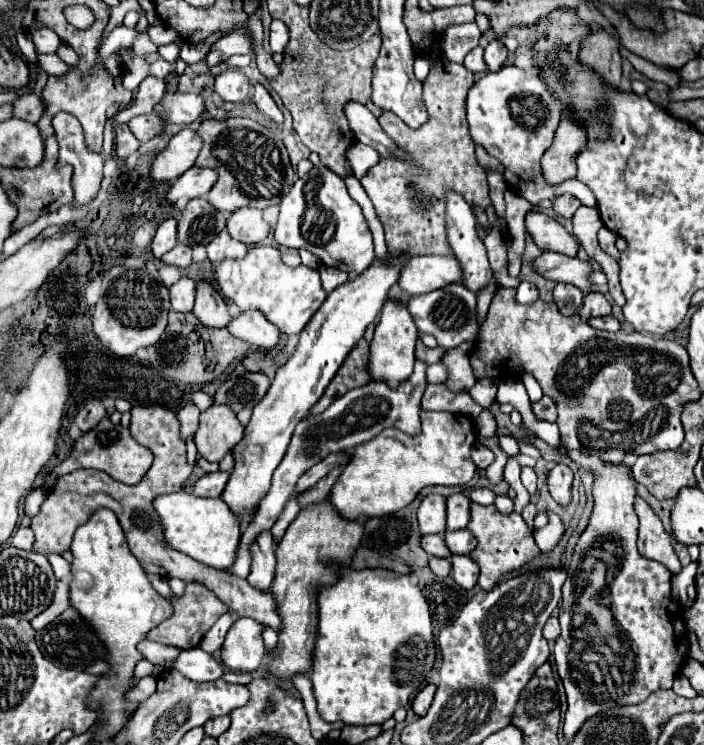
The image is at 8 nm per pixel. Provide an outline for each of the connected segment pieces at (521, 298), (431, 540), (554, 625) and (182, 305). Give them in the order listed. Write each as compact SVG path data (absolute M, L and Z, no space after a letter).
M522 282L518 286L516 298L518 298L518 302L536 302L536 300L540 300L540 292L532 282Z
M432 534L432 536L422 536L422 548L430 554L430 556L440 556L440 558L448 558L450 550L444 544L444 538L440 534Z
M552 616L548 622L546 622L546 626L544 626L544 638L546 640L556 640L558 636L560 636L560 622L558 622L558 618L556 616Z
M180 278L174 286L170 286L170 302L178 312L190 312L194 306L194 290L196 282L190 278Z

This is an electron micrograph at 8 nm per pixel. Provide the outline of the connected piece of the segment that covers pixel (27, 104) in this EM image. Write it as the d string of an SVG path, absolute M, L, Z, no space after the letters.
M22 94L20 100L14 102L14 116L36 124L40 116L46 112L46 102L36 94Z

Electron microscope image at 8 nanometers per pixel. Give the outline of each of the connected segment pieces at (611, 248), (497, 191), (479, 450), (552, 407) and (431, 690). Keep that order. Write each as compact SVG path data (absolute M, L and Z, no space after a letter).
M606 226L598 232L598 240L600 240L600 248L606 252L606 254L610 254L612 258L616 258L616 260L620 260L620 252L618 252L618 248L614 246L614 242L616 242L616 234L614 232L610 232Z
M486 172L488 176L488 184L490 184L490 198L492 198L492 204L496 208L496 214L498 216L504 216L504 190L506 190L506 182L500 174L496 172Z
M481 443L472 448L471 458L478 469L486 469L494 462L494 452Z
M542 396L542 400L534 404L534 414L542 420L556 422L556 404L554 404L554 400L548 398L548 396Z
M426 684L414 698L412 702L412 710L418 714L418 716L424 716L432 704L432 698L436 694L436 686L434 684Z

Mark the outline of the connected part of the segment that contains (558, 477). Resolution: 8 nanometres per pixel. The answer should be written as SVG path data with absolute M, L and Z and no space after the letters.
M556 464L547 475L551 496L564 508L572 502L572 478L572 470L566 464Z

